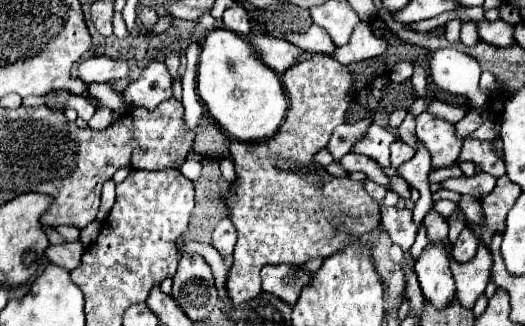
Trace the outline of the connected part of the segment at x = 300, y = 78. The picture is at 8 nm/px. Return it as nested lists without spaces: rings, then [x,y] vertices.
[[[317,55],[317,57],[309,59],[309,61],[303,61],[303,63],[295,65],[295,67],[291,67],[291,69],[287,69],[287,71],[283,73],[283,87],[285,87],[285,93],[287,93],[287,99],[289,99],[289,109],[287,109],[287,113],[285,113],[285,119],[283,119],[279,131],[277,131],[271,139],[267,139],[267,141],[263,141],[263,143],[239,143],[239,141],[233,141],[231,147],[229,147],[229,149],[231,149],[231,159],[233,159],[233,163],[235,163],[237,181],[235,181],[235,185],[231,187],[231,195],[229,195],[229,199],[227,199],[227,205],[229,205],[229,209],[231,209],[231,221],[233,221],[235,227],[237,227],[237,245],[235,245],[235,251],[233,251],[233,267],[231,267],[229,273],[227,273],[227,291],[229,291],[229,295],[231,295],[231,299],[233,299],[235,305],[241,305],[241,303],[245,303],[245,301],[249,301],[249,299],[253,299],[253,297],[257,297],[257,295],[261,293],[261,277],[259,277],[259,271],[261,271],[263,265],[279,265],[279,263],[301,265],[301,263],[307,263],[307,261],[311,261],[311,259],[329,257],[329,255],[333,255],[335,251],[341,251],[341,249],[349,243],[351,235],[355,237],[355,235],[369,233],[369,231],[373,231],[373,229],[379,225],[379,205],[365,193],[363,183],[351,181],[351,179],[347,179],[347,177],[335,179],[335,177],[331,177],[321,165],[313,163],[313,155],[315,155],[319,149],[323,149],[323,147],[327,145],[327,141],[329,141],[333,129],[345,121],[345,111],[347,111],[347,107],[349,107],[349,97],[347,97],[347,93],[349,93],[349,89],[351,89],[351,73],[347,71],[347,67],[341,65],[341,63],[337,63],[337,61],[333,61],[333,59],[329,59],[329,57]]]

